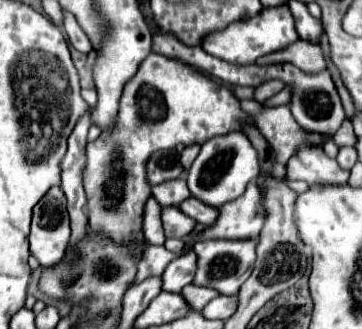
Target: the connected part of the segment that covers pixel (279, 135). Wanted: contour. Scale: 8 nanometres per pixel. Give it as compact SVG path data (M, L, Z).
M241 100L241 108L259 126L261 134L275 150L279 164L287 164L287 160L297 152L297 146L305 140L309 140L311 144L325 142L325 138L319 134L307 134L291 116L289 106L267 108L257 100Z

